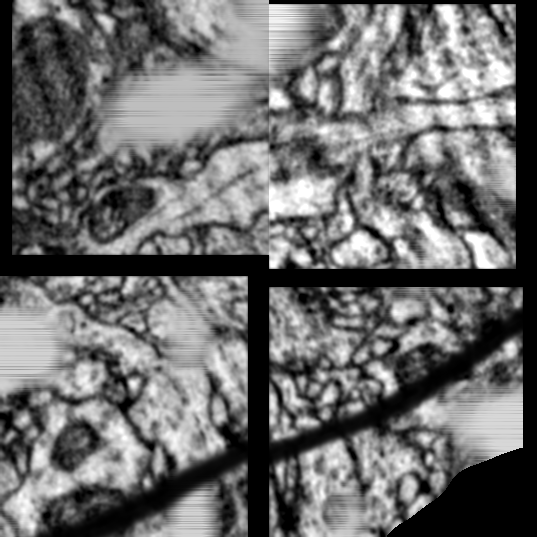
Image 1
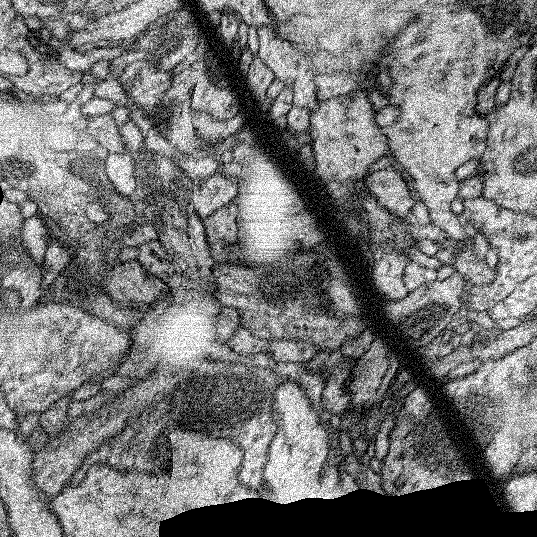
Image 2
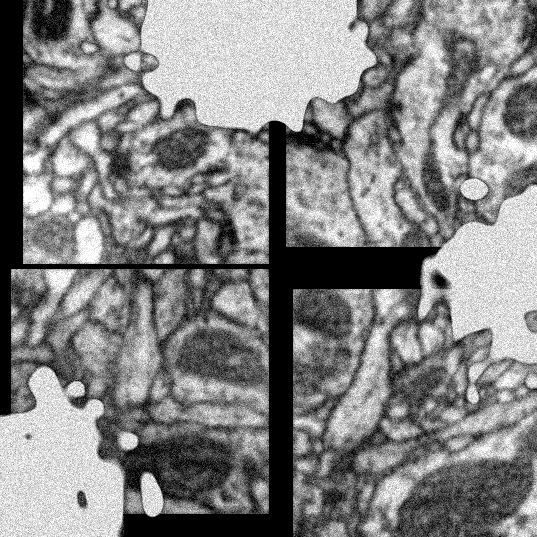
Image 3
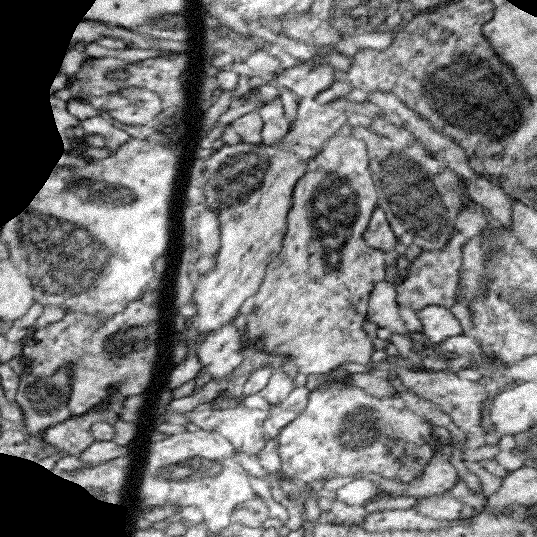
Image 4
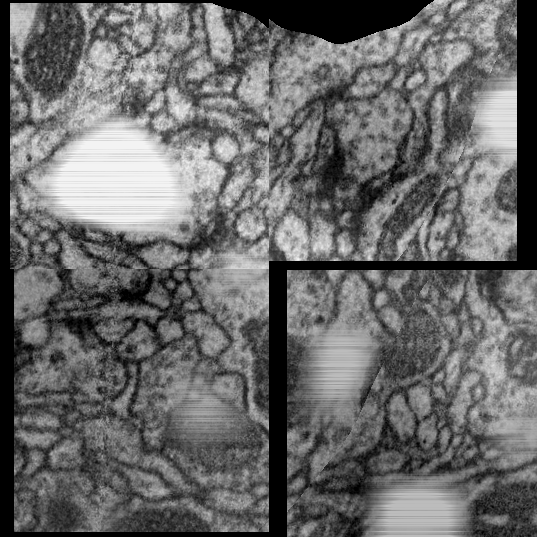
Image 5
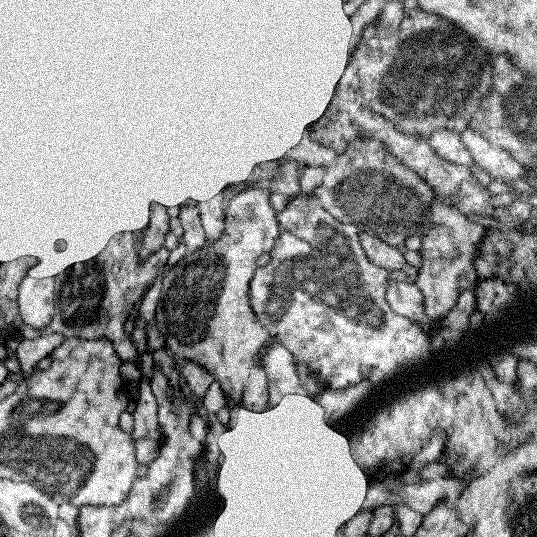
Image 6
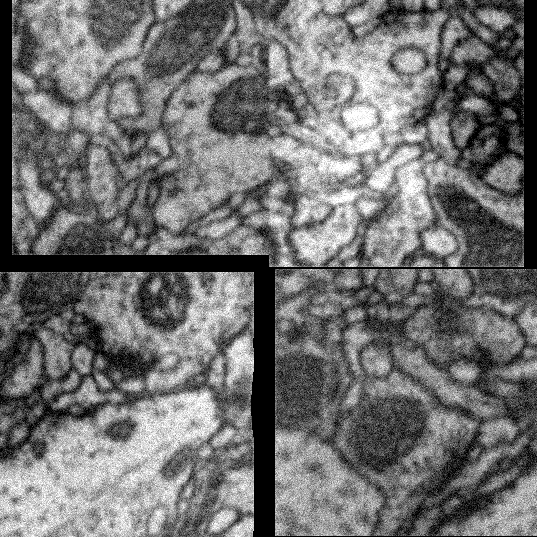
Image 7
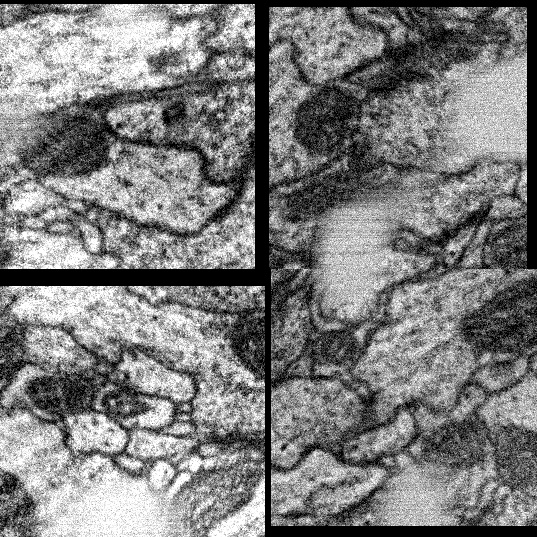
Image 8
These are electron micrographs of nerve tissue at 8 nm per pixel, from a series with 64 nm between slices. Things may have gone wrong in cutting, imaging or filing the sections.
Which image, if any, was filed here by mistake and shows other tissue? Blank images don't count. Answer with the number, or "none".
8

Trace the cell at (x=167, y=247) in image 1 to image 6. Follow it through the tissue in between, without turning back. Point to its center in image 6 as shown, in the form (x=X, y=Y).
(x=210, y=212)

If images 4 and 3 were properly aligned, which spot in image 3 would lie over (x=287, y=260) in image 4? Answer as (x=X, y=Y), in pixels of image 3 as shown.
(x=339, y=205)

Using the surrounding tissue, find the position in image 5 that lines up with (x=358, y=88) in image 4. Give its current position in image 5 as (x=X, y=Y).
(x=259, y=499)

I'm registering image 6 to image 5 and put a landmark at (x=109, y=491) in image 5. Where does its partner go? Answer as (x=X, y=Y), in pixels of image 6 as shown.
(x=489, y=140)

